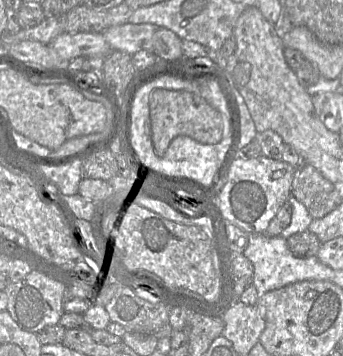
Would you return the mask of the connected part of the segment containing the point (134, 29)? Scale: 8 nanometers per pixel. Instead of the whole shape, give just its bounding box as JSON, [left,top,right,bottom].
[102,23,159,55]

